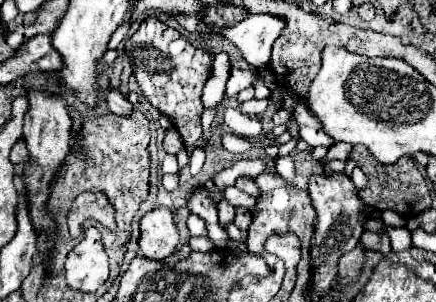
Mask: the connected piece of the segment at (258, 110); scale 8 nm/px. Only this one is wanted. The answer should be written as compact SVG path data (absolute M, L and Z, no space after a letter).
M255 98L240 104L241 112L249 116L263 113L267 106L268 99L259 100Z

